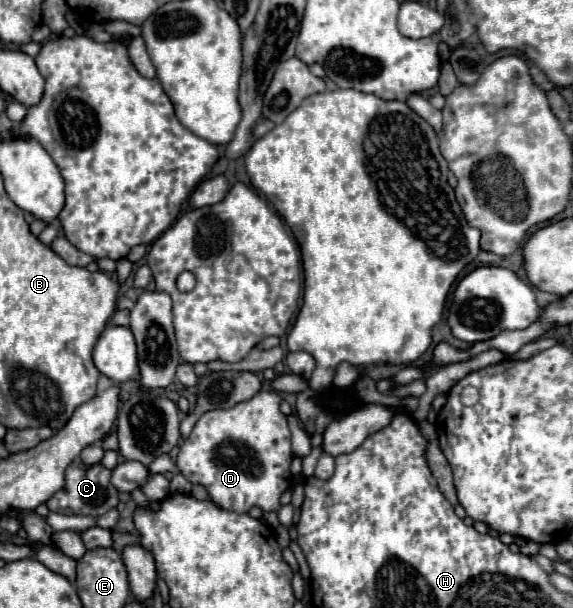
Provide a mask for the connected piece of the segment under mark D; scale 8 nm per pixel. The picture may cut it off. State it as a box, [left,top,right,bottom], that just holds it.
[176,390,292,512]

